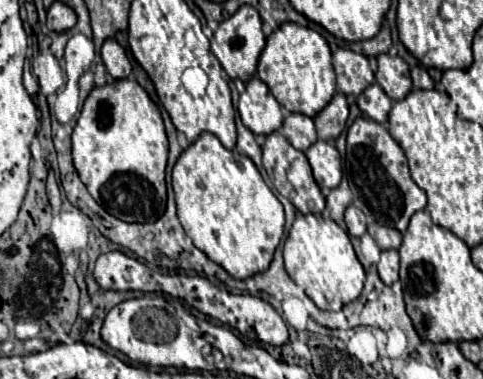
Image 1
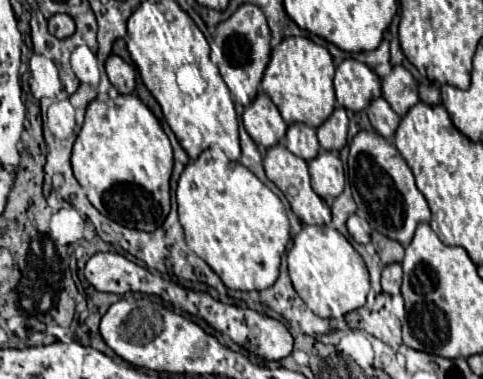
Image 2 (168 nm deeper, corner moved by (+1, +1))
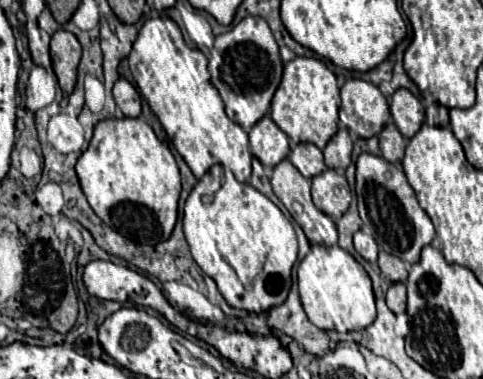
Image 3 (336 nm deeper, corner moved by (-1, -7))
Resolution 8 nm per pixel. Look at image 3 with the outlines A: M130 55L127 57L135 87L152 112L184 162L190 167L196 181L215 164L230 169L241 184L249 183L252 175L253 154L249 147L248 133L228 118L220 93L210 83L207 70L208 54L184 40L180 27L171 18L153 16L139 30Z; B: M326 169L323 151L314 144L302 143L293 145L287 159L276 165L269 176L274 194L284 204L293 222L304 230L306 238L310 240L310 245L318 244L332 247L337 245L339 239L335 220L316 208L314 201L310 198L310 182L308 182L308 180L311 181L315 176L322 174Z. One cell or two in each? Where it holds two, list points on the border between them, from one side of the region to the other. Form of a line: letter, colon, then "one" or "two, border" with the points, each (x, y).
A: one
B: two, border (286, 159), (297, 169), (308, 179)

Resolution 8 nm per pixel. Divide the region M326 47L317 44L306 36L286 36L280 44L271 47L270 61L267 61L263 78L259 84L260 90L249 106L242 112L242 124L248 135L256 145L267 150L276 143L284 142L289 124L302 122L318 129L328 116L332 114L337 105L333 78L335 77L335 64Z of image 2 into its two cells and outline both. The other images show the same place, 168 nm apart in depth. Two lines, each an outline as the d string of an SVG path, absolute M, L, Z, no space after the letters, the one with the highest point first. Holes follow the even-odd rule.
M286 36L286 38L281 40L280 44L273 48L271 47L270 61L267 61L259 87L274 102L286 124L302 122L318 129L318 126L323 124L328 119L328 116L332 114L337 105L333 86L335 64L328 51L326 47L313 42L306 36Z
M259 90L251 104L244 107L241 118L246 132L248 132L250 138L252 138L255 144L259 145L260 148L267 150L276 143L284 142L288 124L284 122L280 111L264 91Z

